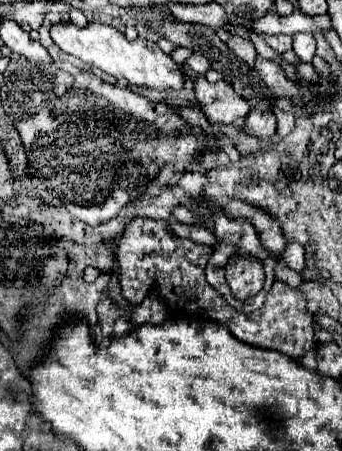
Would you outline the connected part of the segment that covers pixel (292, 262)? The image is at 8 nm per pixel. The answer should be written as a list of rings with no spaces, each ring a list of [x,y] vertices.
[[[289,243],[287,249],[281,253],[281,259],[285,259],[285,263],[291,269],[301,271],[303,263],[305,263],[305,247],[301,243]]]

